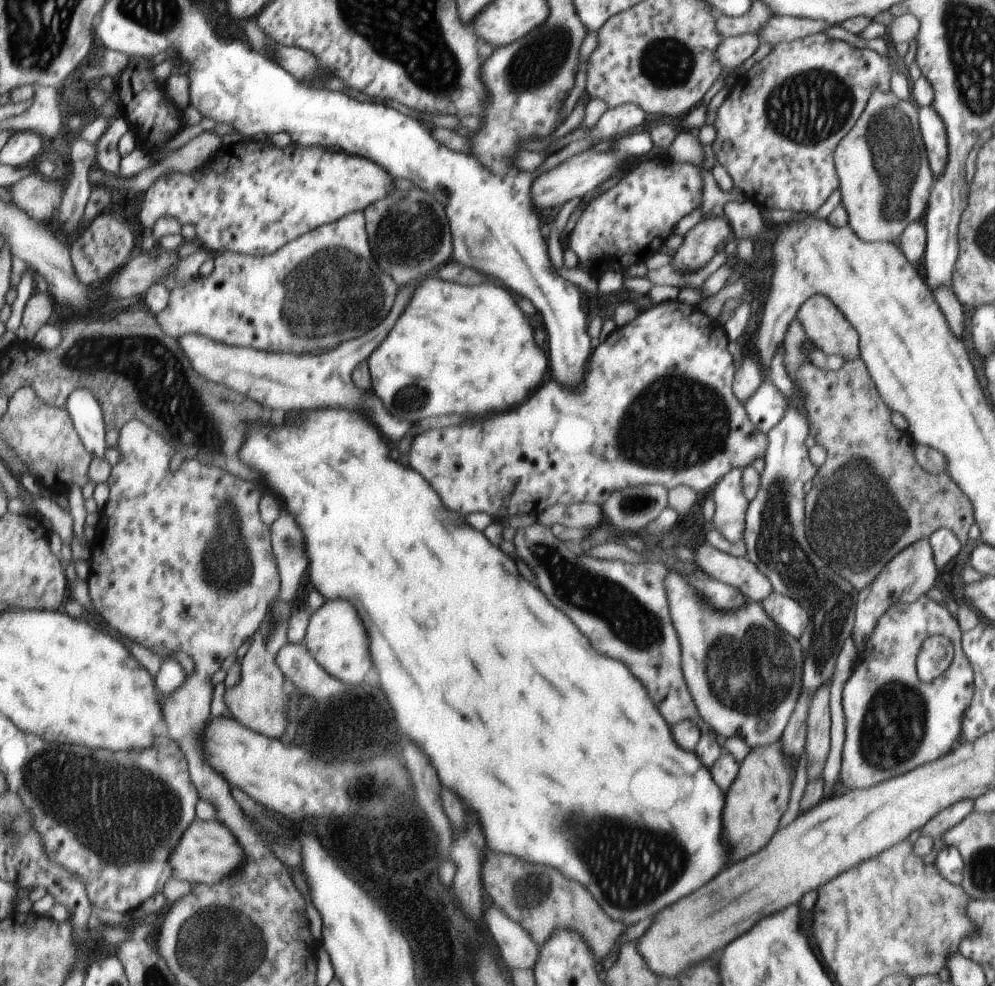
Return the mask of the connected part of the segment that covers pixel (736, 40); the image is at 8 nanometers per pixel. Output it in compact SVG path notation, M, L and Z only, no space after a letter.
M757 33L726 37L720 42L720 48L716 48L714 60L720 62L722 68L737 68L756 52L760 43Z

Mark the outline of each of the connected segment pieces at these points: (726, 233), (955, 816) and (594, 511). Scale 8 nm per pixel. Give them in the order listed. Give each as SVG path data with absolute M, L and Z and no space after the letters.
M712 214L703 218L684 235L670 264L680 270L696 272L712 260L730 237L731 228L726 217L720 218Z
M966 798L966 800L960 800L960 802L954 804L954 806L939 812L938 815L928 820L928 823L921 828L920 834L922 834L922 836L930 836L932 840L940 841L942 836L944 836L944 832L952 830L954 826L960 824L960 822L972 812L974 802L975 800Z
M587 502L552 506L537 514L537 520L541 525L553 527L556 524L562 524L574 529L592 530L602 522L603 518L604 512L600 504Z

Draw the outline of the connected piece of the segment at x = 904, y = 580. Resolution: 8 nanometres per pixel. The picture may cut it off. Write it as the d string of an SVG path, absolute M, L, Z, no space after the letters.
M929 539L919 540L904 548L898 556L895 556L886 567L880 571L880 574L868 584L868 588L860 590L855 614L855 628L853 629L855 646L858 651L864 650L868 638L875 632L876 624L896 602L914 602L918 596L926 594L934 580L936 580L935 556L932 554L931 541Z

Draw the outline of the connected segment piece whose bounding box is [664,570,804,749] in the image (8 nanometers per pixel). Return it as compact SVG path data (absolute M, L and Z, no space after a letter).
M675 570L668 571L664 582L670 616L681 642L684 678L702 720L724 739L740 736L749 749L774 744L787 728L802 692L804 650L799 639L782 632L772 617L764 612L762 603L748 600L748 604L724 612L708 604L708 600L688 584L684 575Z

